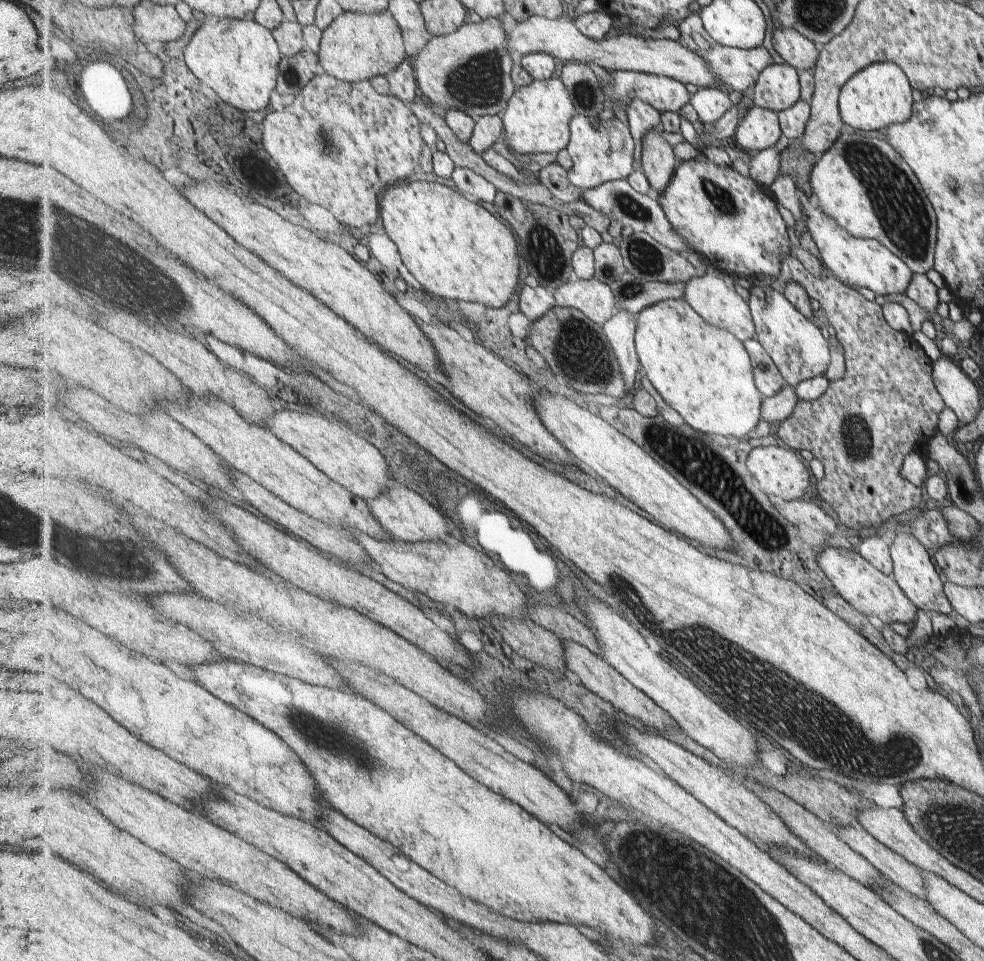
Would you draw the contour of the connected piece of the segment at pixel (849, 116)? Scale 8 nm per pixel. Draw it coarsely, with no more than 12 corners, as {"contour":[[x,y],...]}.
{"contour":[[893,62],[841,90],[844,123],[879,131],[911,118],[911,88]]}

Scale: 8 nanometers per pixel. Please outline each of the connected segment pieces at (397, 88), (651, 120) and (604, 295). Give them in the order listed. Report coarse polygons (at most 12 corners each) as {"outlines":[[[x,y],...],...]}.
{"outlines":[[[407,57],[391,74],[390,94],[407,105],[419,98],[413,59]],[[637,98],[627,106],[636,142],[661,126],[661,114]],[[596,276],[566,282],[553,294],[600,325],[618,313],[611,286]]]}

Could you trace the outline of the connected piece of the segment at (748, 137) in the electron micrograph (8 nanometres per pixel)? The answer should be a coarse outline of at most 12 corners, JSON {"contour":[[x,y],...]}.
{"contour":[[755,105],[740,119],[742,152],[775,146],[778,112]]}

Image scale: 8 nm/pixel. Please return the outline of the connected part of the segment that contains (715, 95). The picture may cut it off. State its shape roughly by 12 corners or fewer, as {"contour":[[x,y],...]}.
{"contour":[[703,87],[691,103],[700,120],[716,124],[733,104],[724,88]]}

